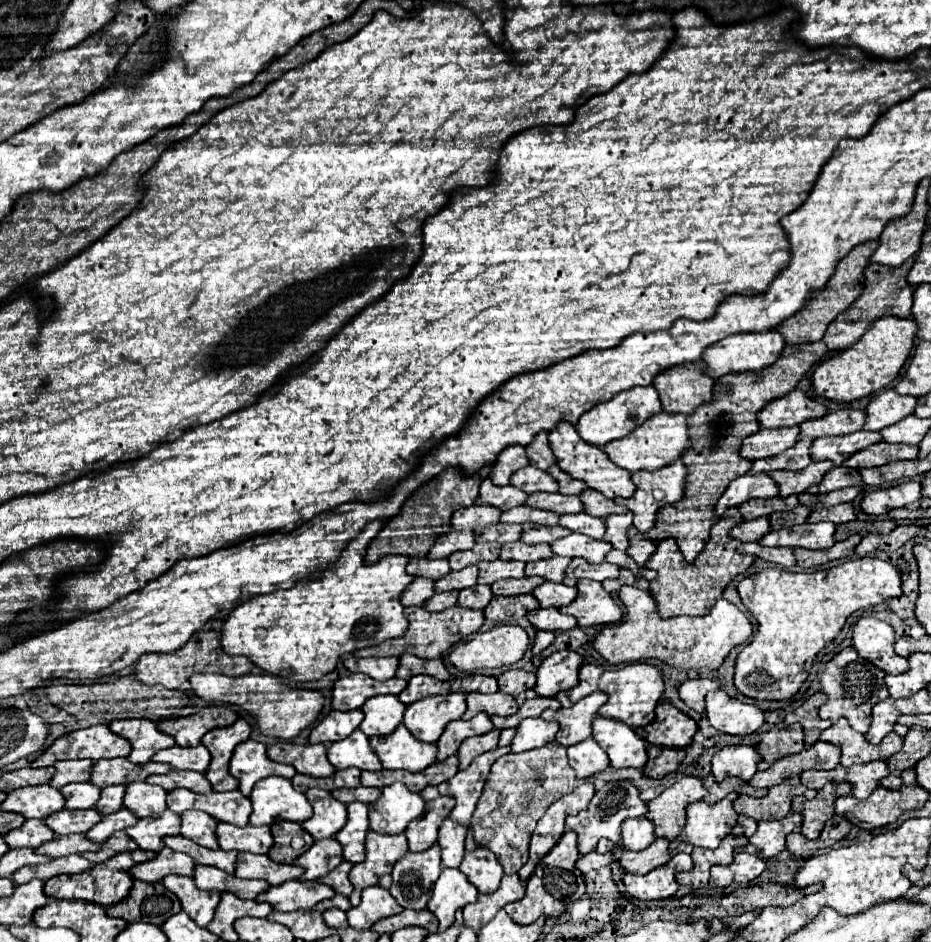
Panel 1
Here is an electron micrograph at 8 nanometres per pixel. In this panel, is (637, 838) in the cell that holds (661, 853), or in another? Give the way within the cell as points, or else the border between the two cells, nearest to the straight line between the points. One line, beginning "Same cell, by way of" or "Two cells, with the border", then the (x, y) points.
Two cells, with the border (619, 847), (640, 851), (648, 848), (657, 837)

